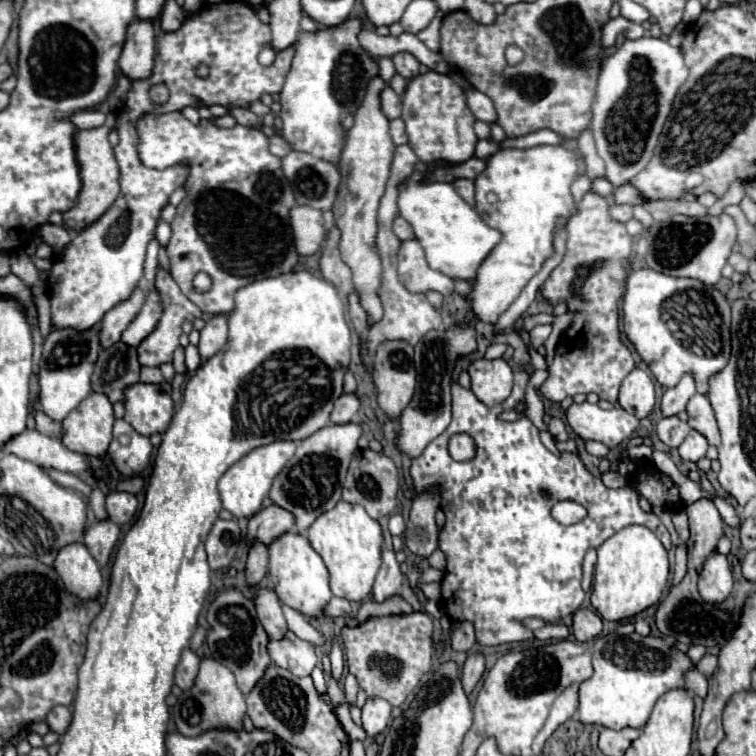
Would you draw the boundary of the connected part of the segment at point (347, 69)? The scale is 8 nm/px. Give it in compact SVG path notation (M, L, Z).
M348 18L338 26L330 26L330 28L318 28L314 32L300 32L294 48L294 60L292 60L292 68L286 76L284 88L280 92L280 118L284 122L282 126L282 138L300 152L308 152L312 156L330 160L330 162L338 162L340 160L340 152L344 148L344 128L342 128L342 120L350 114L354 114L368 90L368 84L378 78L380 66L378 66L378 58L372 56L368 50L362 48L358 36L364 30L364 22L360 18Z

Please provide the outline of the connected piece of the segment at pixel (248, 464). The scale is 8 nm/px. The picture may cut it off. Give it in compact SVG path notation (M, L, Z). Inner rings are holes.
M276 440L276 444L266 444L264 448L254 448L244 458L240 458L234 466L230 466L218 482L222 506L228 512L232 512L234 518L250 518L254 512L258 512L272 486L272 480L284 468L284 464L294 456L296 446L298 444L294 440Z

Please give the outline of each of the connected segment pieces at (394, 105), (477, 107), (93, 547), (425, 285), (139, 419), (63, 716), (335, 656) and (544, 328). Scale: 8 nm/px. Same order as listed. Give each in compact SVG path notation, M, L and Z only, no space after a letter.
M386 86L380 92L380 108L382 108L382 112L384 112L384 116L388 120L400 118L400 114L402 114L402 98L390 86Z
M466 88L464 96L466 96L466 104L468 104L468 108L476 120L482 120L482 122L494 122L496 120L494 104L486 94L478 92L476 88Z
M96 520L90 526L86 526L82 540L84 540L86 548L92 552L92 556L96 558L96 562L100 566L106 566L116 542L118 542L118 536L120 536L120 528L114 522Z
M416 238L404 240L398 252L398 276L410 292L428 292L436 290L442 296L454 292L452 278L432 270L424 258L424 250Z
M132 384L132 388L124 390L124 420L132 424L138 434L150 436L154 432L164 432L174 414L170 398L170 386L166 392L166 384Z
M56 706L46 716L46 722L48 722L50 730L56 732L56 734L64 734L66 728L70 726L70 720L72 720L72 712L66 706Z
M332 640L332 652L330 652L330 662L332 662L332 678L340 680L342 670L344 670L344 654L340 650L340 644Z
M542 324L542 326L532 328L532 330L530 330L530 338L532 338L534 348L540 348L540 346L546 342L546 338L550 336L550 332L552 332L552 326L550 326L550 324Z

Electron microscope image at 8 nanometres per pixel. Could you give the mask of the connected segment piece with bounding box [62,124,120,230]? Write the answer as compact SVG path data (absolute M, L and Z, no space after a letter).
M104 124L98 128L90 128L90 130L76 130L74 132L74 144L76 144L76 162L80 164L80 196L76 198L76 204L66 210L64 216L64 228L68 230L82 230L88 224L92 224L94 220L98 220L116 200L116 196L120 194L118 188L118 164L112 152L112 146L108 142L108 134L110 134L112 126Z

